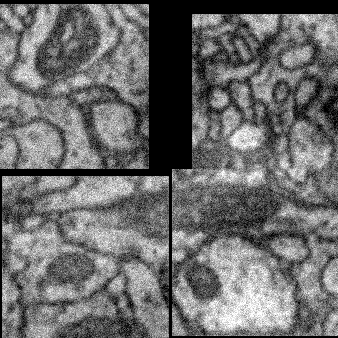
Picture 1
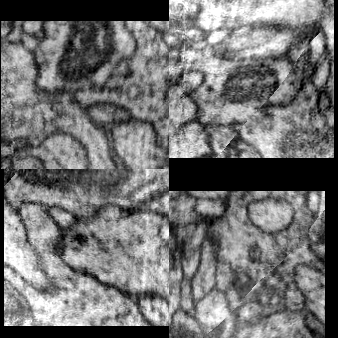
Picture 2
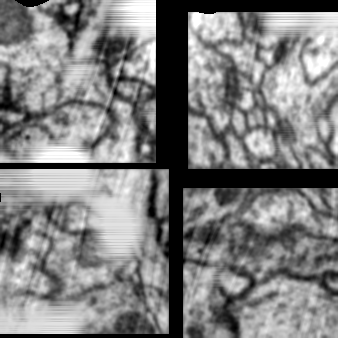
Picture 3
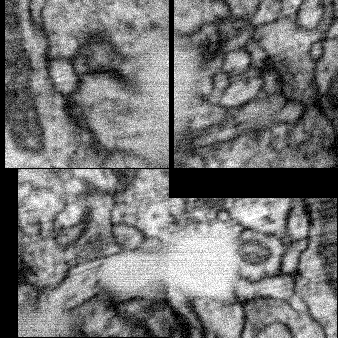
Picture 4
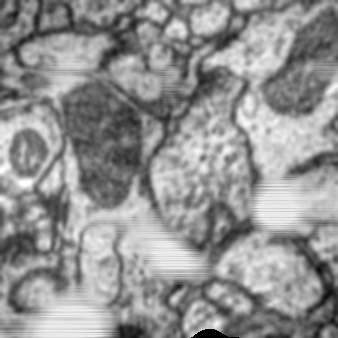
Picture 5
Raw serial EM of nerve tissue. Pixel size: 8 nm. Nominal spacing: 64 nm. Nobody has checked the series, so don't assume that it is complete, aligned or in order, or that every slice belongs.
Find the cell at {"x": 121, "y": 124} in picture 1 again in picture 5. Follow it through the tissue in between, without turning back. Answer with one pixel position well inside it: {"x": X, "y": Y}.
{"x": 130, "y": 72}

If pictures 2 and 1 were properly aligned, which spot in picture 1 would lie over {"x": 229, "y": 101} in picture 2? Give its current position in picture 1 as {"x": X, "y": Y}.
{"x": 53, "y": 284}

